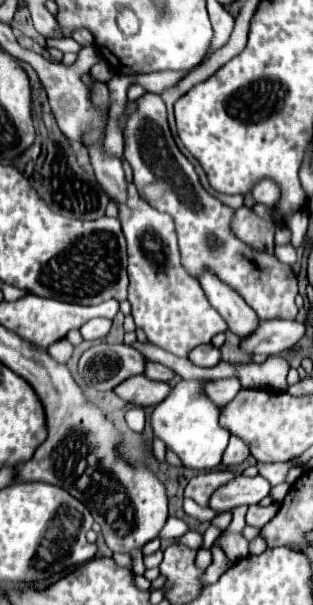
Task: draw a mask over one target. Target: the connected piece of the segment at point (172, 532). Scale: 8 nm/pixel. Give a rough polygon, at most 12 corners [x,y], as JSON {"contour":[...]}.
{"contour":[[169,516],[161,538],[175,538],[189,532],[181,518]]}

